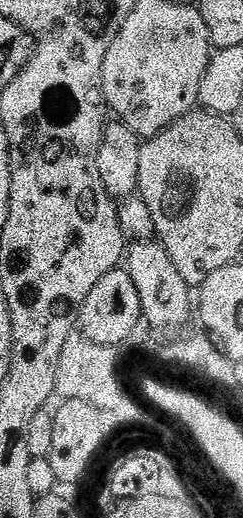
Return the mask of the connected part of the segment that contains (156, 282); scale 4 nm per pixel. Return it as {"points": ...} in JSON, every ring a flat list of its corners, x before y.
{"points":[[154,240,133,243,127,249,126,269,132,278,132,282,136,284,136,290,139,291,142,315,145,323,148,322,149,324,147,325,154,330,168,330,166,328,178,328,174,330,183,329,184,327,182,326,189,320,190,316,192,318,194,312,192,290,184,282,184,278,180,275,180,270,172,262,172,258,168,257,167,251,162,248,162,245]]}

